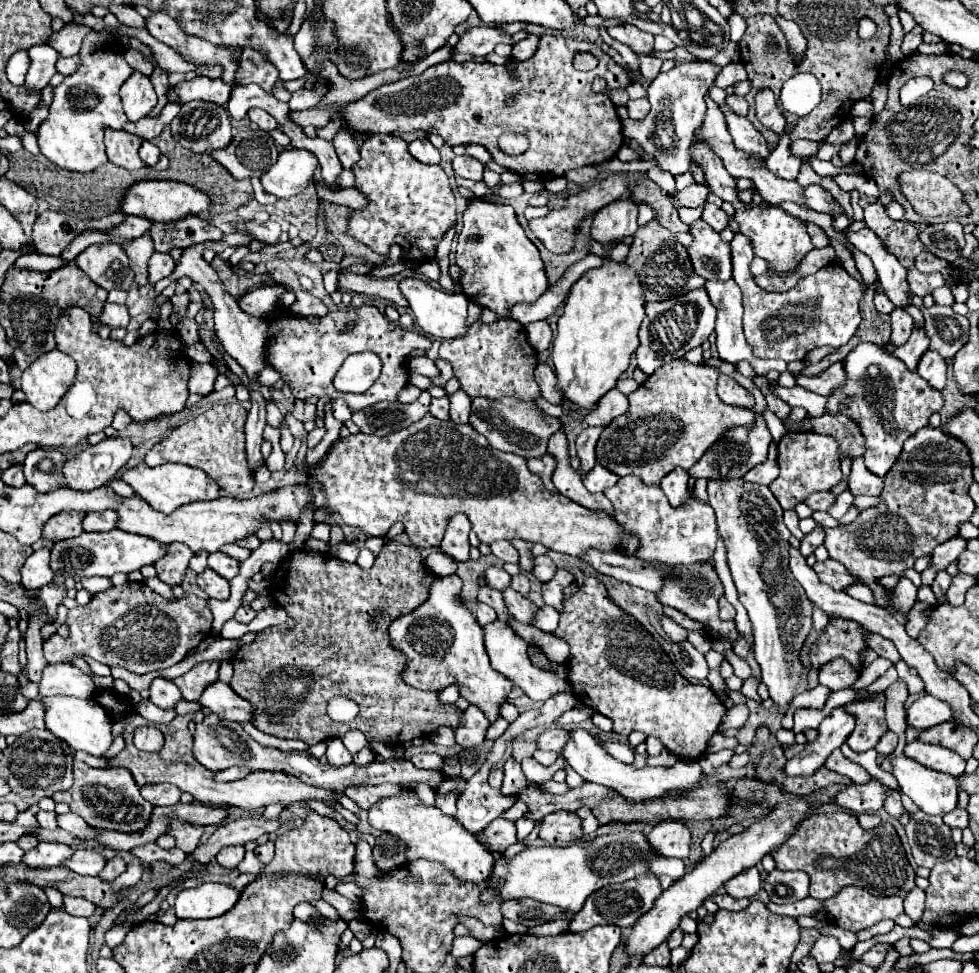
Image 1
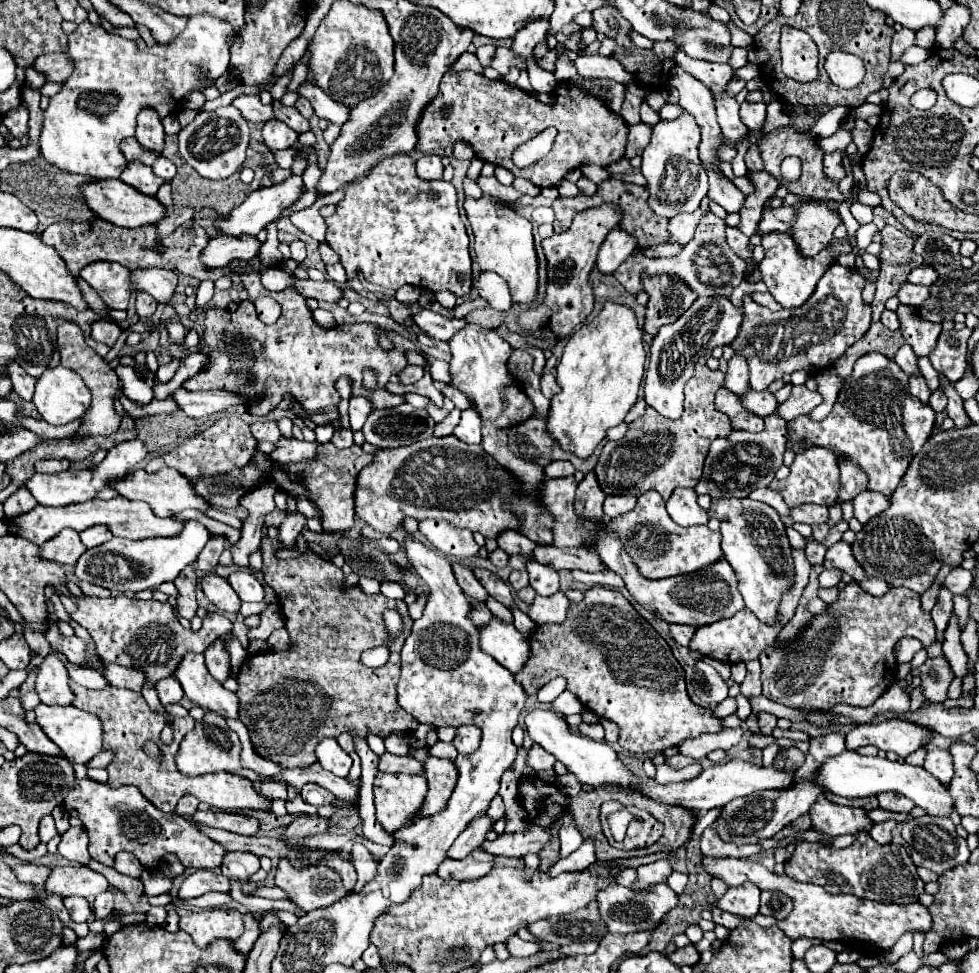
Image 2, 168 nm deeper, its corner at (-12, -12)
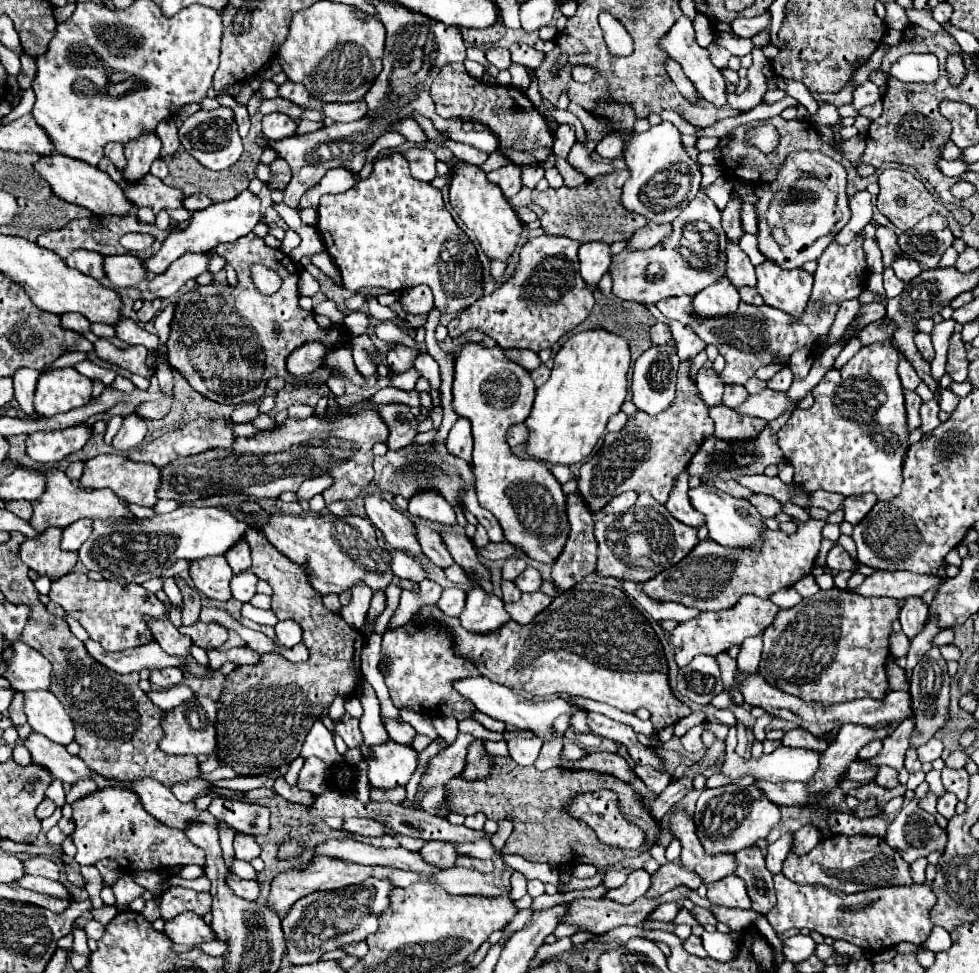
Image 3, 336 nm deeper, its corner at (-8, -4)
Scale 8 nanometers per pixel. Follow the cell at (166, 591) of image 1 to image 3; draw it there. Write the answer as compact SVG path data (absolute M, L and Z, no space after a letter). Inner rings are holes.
M196 622L192 626L180 626L178 628L182 634L190 636L196 646L202 650L220 650L220 646L228 640L228 630L220 624L204 624Z

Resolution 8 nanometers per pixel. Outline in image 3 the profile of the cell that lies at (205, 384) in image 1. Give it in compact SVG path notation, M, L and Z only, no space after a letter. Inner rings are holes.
M246 234L242 238L238 238L236 242L230 244L220 244L216 248L216 254L222 256L228 264L234 266L236 274L238 274L238 286L224 286L218 282L212 282L208 286L200 286L192 292L186 292L184 296L178 298L176 302L176 314L172 320L172 330L170 330L170 338L168 338L168 362L172 364L172 368L176 372L180 372L188 384L198 390L200 394L204 394L210 400L222 402L222 404L232 404L232 406L242 406L242 404L250 404L250 402L258 402L264 394L266 394L266 380L272 376L282 376L286 382L294 384L294 388L300 388L302 382L292 376L286 368L286 358L300 346L308 344L308 342L322 342L326 348L340 348L350 340L350 332L344 326L330 326L330 328L320 328L314 320L314 314L308 310L302 310L298 304L298 268L296 264L290 260L290 256L286 256L280 248L270 248L264 244L262 238L258 238L256 234ZM250 264L264 264L272 270L276 270L282 278L282 288L272 294L272 296L264 296L256 290L256 286L252 284L250 278Z

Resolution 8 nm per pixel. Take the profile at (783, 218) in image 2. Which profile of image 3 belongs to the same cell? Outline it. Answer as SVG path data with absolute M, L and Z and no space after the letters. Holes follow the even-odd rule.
M744 204L742 208L742 228L748 234L758 234L758 214L754 204Z

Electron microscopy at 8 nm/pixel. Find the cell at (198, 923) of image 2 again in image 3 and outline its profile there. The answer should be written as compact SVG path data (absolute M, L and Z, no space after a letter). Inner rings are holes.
M182 912L174 916L172 920L166 922L164 930L176 944L186 944L186 946L198 946L216 940L210 924L192 912Z

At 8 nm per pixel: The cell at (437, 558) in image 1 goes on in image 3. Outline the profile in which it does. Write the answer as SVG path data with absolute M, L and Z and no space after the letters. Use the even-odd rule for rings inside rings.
M376 632L366 638L366 644L362 648L362 674L364 674L364 680L368 680L372 684L372 688L378 694L378 698L386 700L386 698L390 698L388 696L388 688L384 684L384 676L378 670L380 644L382 644L382 636L376 634Z

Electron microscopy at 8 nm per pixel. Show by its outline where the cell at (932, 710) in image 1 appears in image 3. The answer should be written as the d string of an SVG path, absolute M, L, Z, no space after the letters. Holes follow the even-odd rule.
M858 724L840 726L834 742L828 746L826 752L822 752L822 768L810 782L810 792L828 792L830 788L834 788L846 772L848 764L858 756L858 750L872 740L888 738L888 730L888 726L882 726L878 730L862 728Z

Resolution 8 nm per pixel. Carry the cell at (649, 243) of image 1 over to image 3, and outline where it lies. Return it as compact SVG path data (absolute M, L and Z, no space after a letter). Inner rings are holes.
M656 322L654 328L650 328L650 338L652 338L652 344L666 344L666 342L672 342L670 326L664 324L664 322Z

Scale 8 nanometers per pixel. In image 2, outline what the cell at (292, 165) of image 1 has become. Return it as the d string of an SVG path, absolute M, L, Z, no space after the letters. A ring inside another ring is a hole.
M290 176L282 184L260 188L214 226L224 236L256 236L260 230L266 228L266 224L276 220L284 208L288 208L302 196L300 188L300 176Z

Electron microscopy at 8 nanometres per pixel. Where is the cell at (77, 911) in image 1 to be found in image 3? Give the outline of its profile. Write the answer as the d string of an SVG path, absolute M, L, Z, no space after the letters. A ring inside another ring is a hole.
M26 876L26 878L18 880L18 884L22 888L34 890L34 892L42 892L42 894L48 894L48 896L58 896L58 900L70 900L70 902L74 900L72 894L68 892L68 888L62 882L52 882L52 880L46 880L46 878Z

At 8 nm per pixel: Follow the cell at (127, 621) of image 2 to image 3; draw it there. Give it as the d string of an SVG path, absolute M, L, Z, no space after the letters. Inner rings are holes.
M70 572L52 582L48 598L60 604L74 620L78 620L82 628L88 632L88 636L100 642L102 648L108 652L118 652L154 642L154 636L150 636L150 628L146 628L146 620L158 620L158 616L168 616L166 606L142 586L122 586L118 582L108 580L94 582L80 572Z

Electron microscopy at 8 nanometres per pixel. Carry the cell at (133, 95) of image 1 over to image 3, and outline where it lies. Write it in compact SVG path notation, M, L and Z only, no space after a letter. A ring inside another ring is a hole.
M142 132L138 140L130 140L130 144L124 146L124 154L128 160L128 166L124 168L126 180L140 180L144 174L148 174L150 164L160 156L162 142L156 136L156 132Z

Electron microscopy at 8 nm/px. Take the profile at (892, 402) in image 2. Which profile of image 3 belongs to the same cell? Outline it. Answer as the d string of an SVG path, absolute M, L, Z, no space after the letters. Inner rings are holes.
M892 342L862 346L858 354L840 370L832 368L812 390L814 404L808 410L796 408L778 432L778 446L784 458L794 466L794 482L804 484L808 492L828 490L844 496L872 492L878 500L892 500L900 494L902 462L908 452L910 430L906 428L906 406L900 378L896 374L898 350Z

